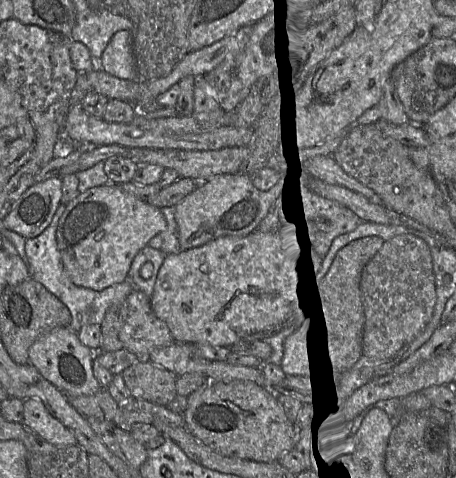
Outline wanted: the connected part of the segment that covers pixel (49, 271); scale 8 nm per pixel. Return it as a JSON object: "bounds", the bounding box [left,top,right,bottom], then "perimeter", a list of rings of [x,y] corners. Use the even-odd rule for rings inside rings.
{"bounds":[25,203,133,332],"perimeter":[[[60,203],[49,226],[37,237],[26,239],[25,249],[30,278],[42,284],[68,308],[71,314],[69,328],[78,332],[85,325],[101,325],[107,310],[114,304],[122,304],[133,291],[133,287],[128,280],[114,284],[102,291],[95,291],[73,284],[65,272],[56,239],[58,223],[65,209],[66,205]]]}

